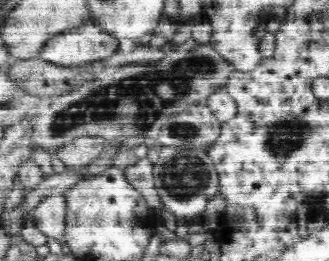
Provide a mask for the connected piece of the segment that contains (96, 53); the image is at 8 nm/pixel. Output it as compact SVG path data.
M101 23L92 26L86 24L77 29L64 31L54 35L42 48L37 56L42 57L48 62L54 64L64 64L64 66L76 66L76 64L86 64L86 62L94 62L94 60L104 60L114 56L120 49L120 38L117 35L110 34Z

